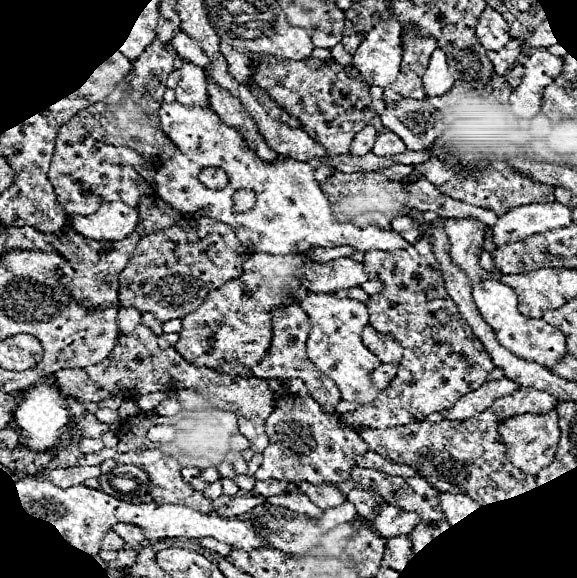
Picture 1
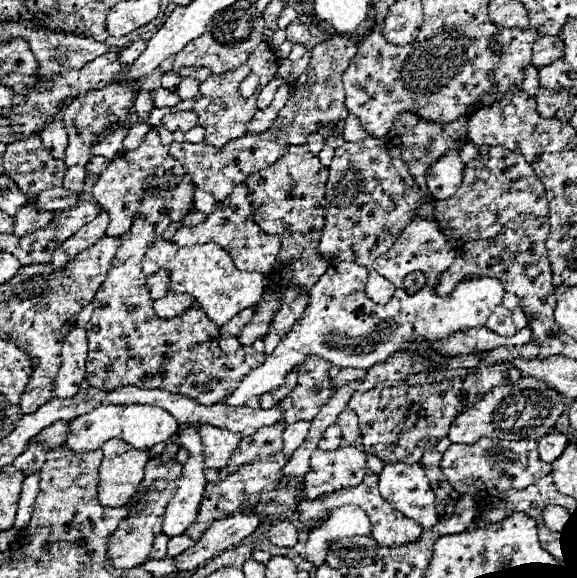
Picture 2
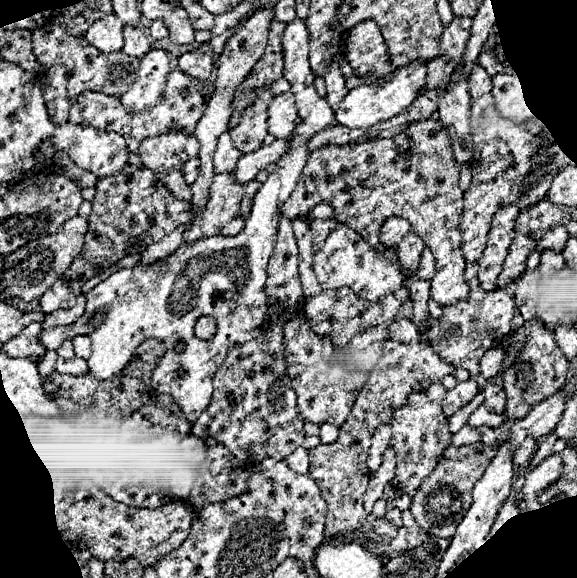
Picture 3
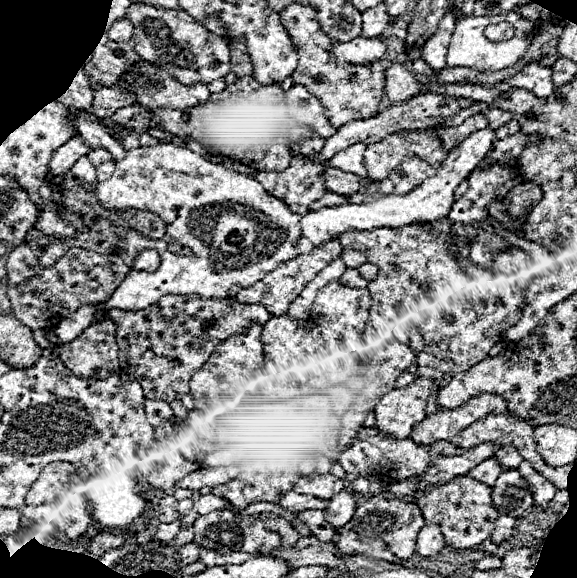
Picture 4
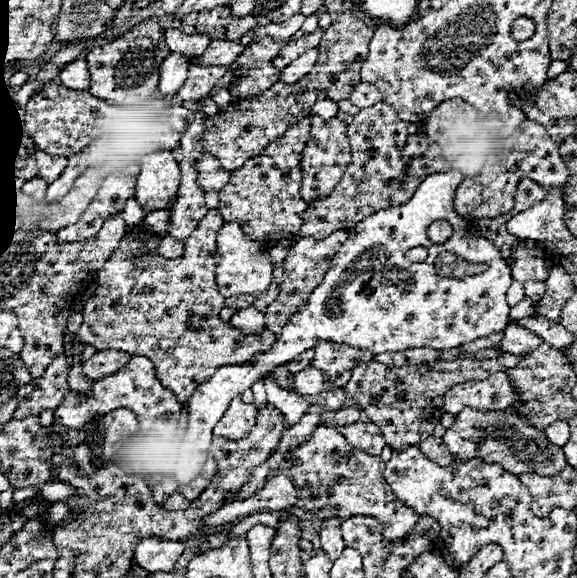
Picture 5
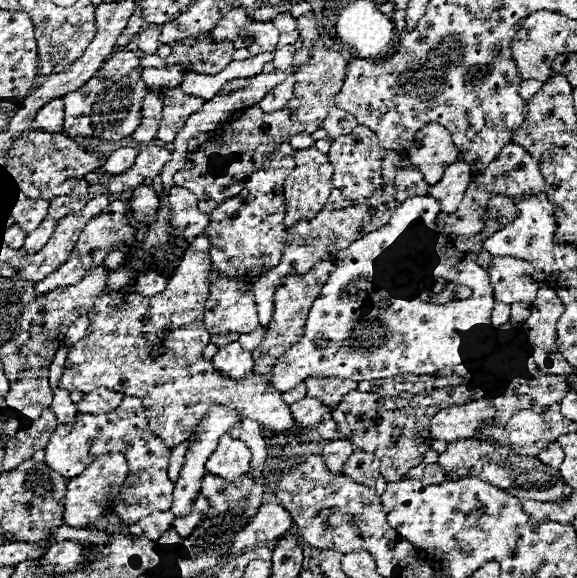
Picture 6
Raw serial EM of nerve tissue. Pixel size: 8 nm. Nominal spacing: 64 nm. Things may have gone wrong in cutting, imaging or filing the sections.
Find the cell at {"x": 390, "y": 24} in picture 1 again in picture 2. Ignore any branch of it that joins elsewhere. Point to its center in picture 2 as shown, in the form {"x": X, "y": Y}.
{"x": 405, "y": 488}

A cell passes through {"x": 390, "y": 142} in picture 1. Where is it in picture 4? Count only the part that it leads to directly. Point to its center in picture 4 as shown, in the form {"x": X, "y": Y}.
{"x": 309, "y": 145}

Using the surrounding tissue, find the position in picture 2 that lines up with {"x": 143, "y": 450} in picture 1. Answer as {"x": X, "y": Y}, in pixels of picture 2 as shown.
{"x": 246, "y": 57}

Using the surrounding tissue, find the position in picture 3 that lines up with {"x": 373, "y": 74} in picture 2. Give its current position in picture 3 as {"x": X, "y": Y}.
{"x": 299, "y": 520}

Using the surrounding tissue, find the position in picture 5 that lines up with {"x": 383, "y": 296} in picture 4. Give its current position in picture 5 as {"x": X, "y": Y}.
{"x": 210, "y": 295}

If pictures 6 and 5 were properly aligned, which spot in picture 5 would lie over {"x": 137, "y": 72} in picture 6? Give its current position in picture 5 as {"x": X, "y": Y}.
{"x": 162, "y": 32}

